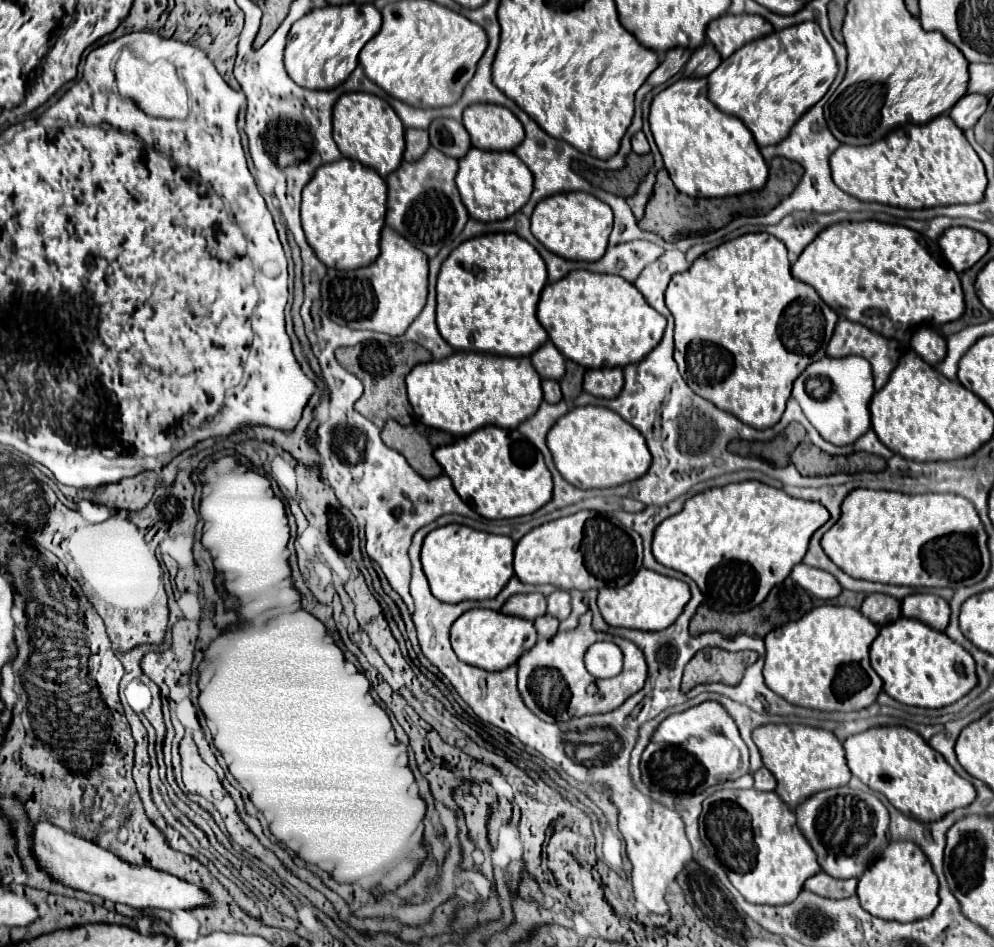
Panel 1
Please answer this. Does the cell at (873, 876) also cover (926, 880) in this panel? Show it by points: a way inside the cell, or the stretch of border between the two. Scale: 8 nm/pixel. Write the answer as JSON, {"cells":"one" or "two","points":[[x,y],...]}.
{"cells":"one","points":[[892,873]]}

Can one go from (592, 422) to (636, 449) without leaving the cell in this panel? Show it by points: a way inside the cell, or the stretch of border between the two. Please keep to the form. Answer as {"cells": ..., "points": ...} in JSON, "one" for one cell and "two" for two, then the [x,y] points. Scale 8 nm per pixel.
{"cells":"one","points":[[632,437]]}

